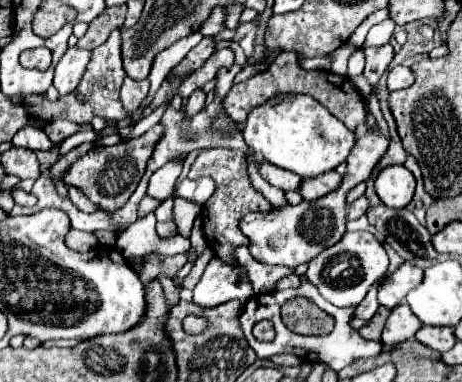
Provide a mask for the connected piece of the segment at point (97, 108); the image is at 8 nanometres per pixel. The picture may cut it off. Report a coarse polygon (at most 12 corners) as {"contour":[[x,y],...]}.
{"contour":[[120,32],[92,50],[70,96],[30,96],[32,118],[122,120]]}

